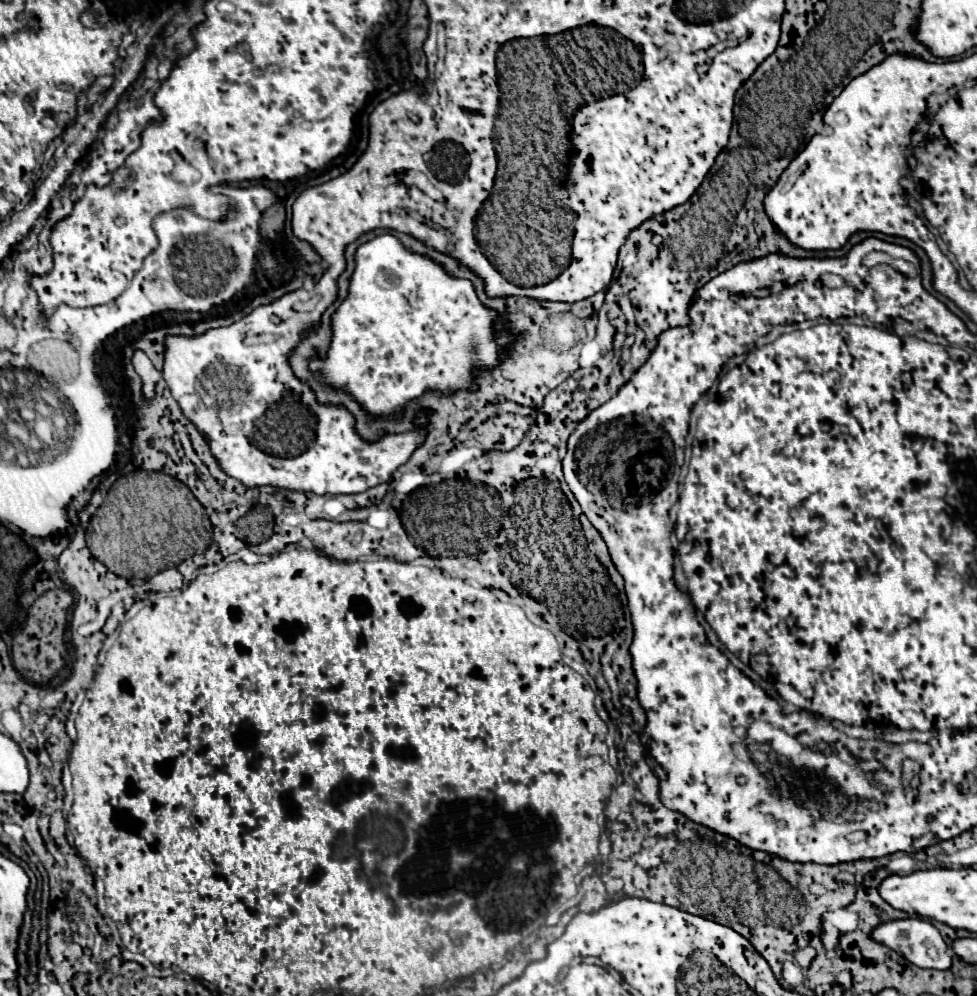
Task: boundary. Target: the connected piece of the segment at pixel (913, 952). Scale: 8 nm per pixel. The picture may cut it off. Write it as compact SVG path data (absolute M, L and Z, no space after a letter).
M906 918L906 920L892 920L886 924L880 924L872 938L880 944L886 944L888 948L902 954L908 962L920 966L920 968L936 968L936 970L948 970L952 966L952 950L946 946L944 938L940 936L938 928L922 918Z

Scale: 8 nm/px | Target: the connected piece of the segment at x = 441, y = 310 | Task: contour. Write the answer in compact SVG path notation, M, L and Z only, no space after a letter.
M382 234L382 236L376 236L374 240L362 244L356 252L356 270L354 270L354 276L350 280L350 294L348 298L340 304L340 308L336 310L336 314L332 316L332 330L334 330L334 338L332 338L332 346L326 354L324 360L320 358L312 358L310 362L310 368L312 370L320 370L322 376L324 376L324 382L332 388L344 388L348 390L368 412L376 414L376 416L400 416L402 414L402 406L420 396L426 388L438 388L442 392L454 392L454 390L460 390L460 388L476 388L472 382L470 382L470 372L472 372L472 366L496 366L496 358L498 358L498 352L502 348L508 348L508 344L512 342L512 334L510 332L494 332L492 326L494 326L494 320L496 320L496 312L492 312L490 308L482 306L476 292L474 292L474 286L468 282L467 279L455 278L448 276L440 264L420 256L420 254L412 254L408 252L392 234Z

